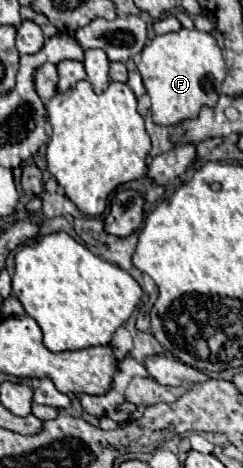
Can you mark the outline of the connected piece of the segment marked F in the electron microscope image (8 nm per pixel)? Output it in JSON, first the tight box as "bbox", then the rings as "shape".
{"bbox":[138,28,226,126],"shape":[[[180,28],[178,32],[168,32],[164,36],[154,36],[150,42],[146,42],[144,50],[138,58],[138,72],[142,74],[144,88],[150,94],[152,100],[152,120],[160,126],[172,126],[180,124],[184,120],[198,118],[202,106],[216,106],[220,94],[222,94],[222,82],[226,78],[226,66],[220,52],[220,46],[216,44],[214,36],[208,32],[200,32],[196,28]]]}

